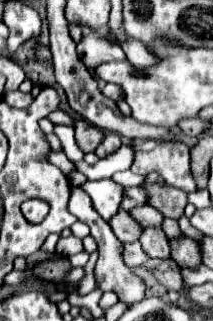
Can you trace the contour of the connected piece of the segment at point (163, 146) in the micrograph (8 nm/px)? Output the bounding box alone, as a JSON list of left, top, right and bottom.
[131,141,197,193]

